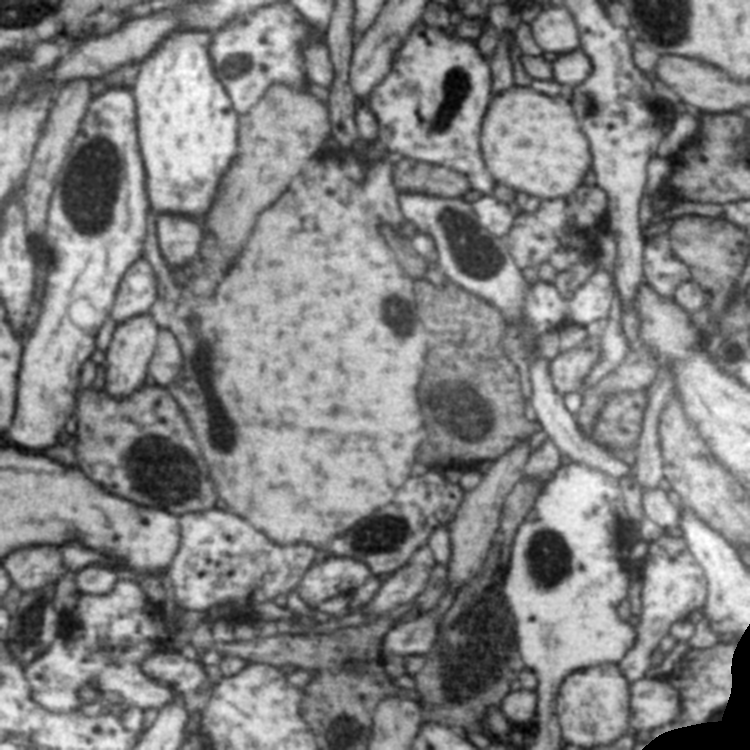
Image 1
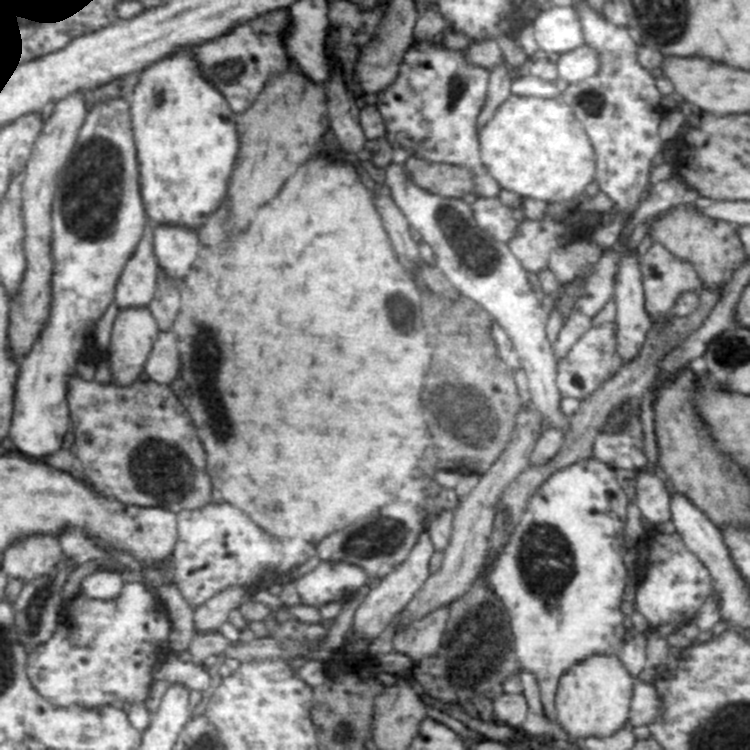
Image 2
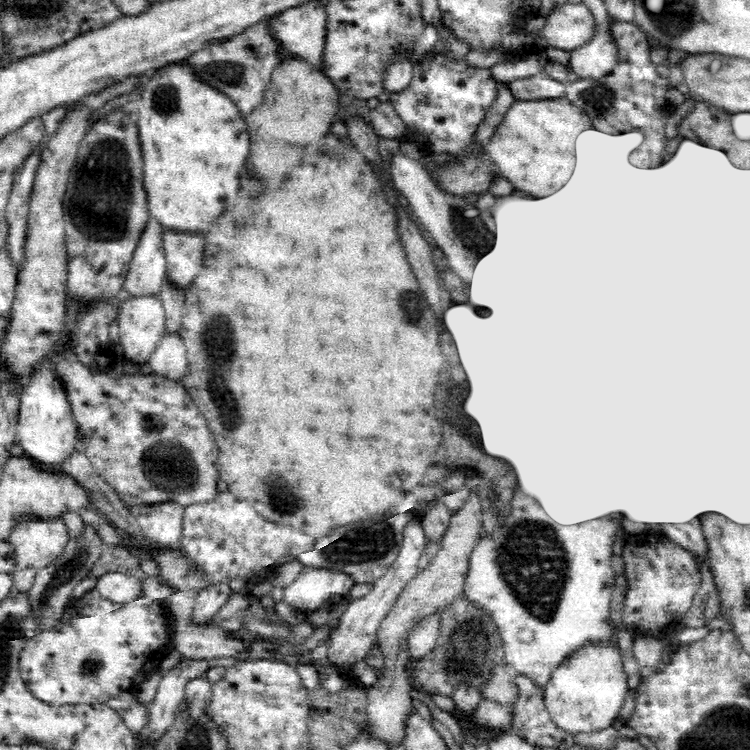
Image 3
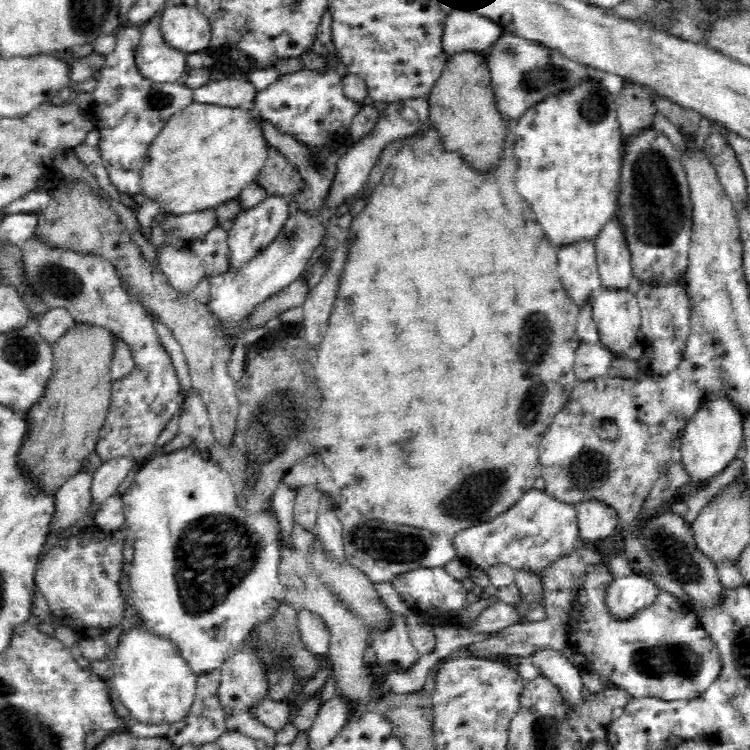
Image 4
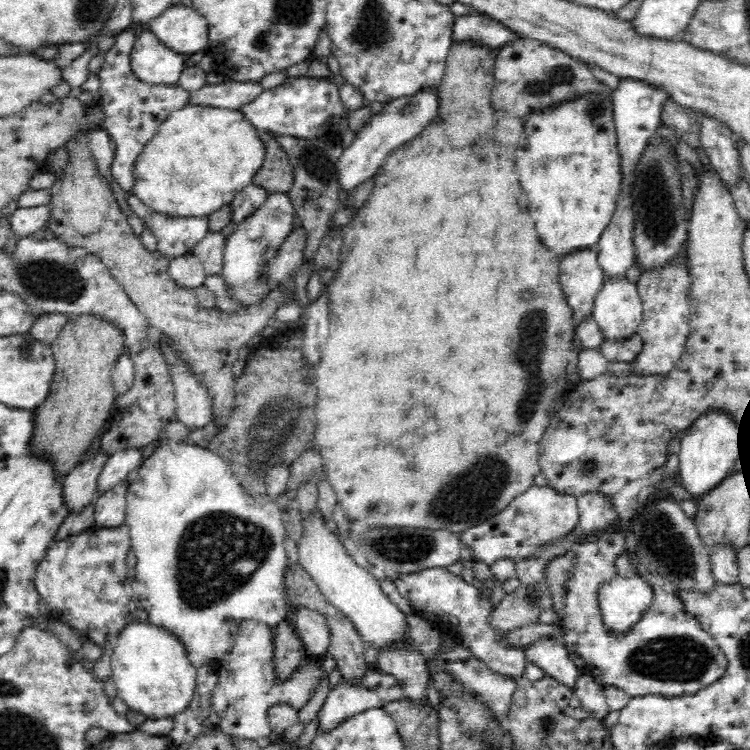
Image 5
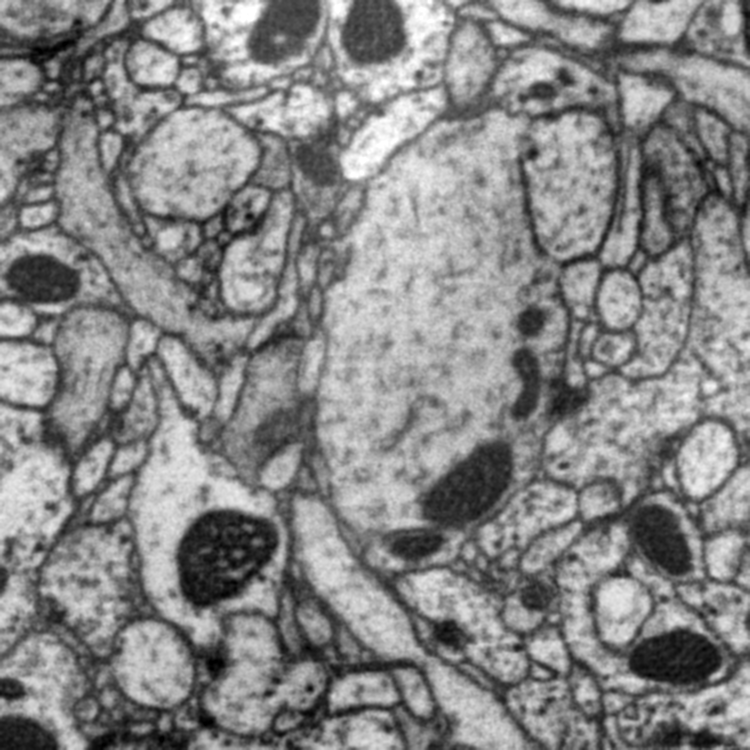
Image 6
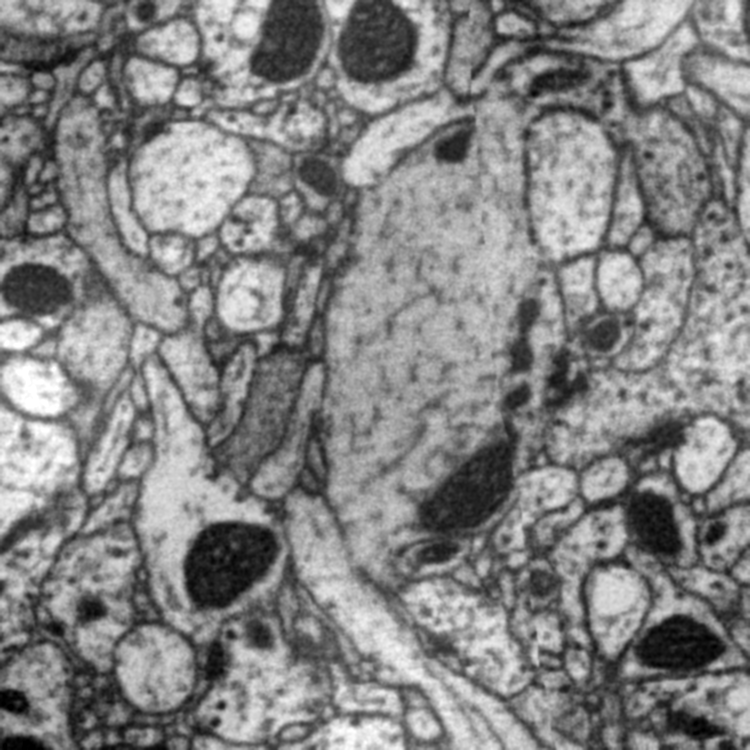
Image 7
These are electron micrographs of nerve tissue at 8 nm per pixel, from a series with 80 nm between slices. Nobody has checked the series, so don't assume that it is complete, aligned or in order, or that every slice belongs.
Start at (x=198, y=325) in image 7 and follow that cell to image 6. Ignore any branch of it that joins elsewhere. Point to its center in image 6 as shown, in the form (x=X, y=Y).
(x=196, y=388)

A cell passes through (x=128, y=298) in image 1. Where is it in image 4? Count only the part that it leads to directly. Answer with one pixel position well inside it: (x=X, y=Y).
(x=614, y=269)

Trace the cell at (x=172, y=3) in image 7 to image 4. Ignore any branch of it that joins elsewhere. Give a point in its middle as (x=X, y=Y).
(x=149, y=0)

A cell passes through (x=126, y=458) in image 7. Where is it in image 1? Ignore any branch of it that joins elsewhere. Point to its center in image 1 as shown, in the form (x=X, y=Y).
(x=660, y=511)

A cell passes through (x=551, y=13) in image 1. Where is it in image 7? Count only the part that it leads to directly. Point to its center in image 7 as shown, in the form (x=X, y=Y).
(x=177, y=42)

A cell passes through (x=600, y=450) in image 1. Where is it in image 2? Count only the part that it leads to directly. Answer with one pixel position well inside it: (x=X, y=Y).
(x=482, y=268)

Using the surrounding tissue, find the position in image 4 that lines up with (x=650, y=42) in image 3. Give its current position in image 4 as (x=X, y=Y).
(x=108, y=45)

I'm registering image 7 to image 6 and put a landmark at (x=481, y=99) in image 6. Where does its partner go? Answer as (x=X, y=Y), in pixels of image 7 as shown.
(x=480, y=88)

